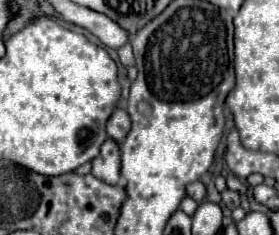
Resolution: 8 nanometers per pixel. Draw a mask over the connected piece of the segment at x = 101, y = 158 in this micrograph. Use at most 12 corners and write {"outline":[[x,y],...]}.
{"outline":[[106,139],[92,161],[92,175],[108,185],[120,181],[120,147]]}

